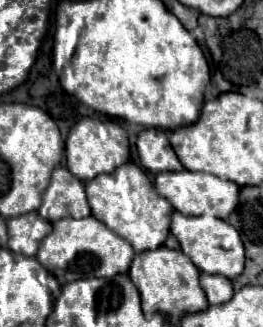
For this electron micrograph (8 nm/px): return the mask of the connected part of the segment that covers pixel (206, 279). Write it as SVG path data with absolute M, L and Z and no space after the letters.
M201 274L201 288L209 300L209 304L223 304L231 300L233 286L231 280L225 276L211 276L211 274Z

